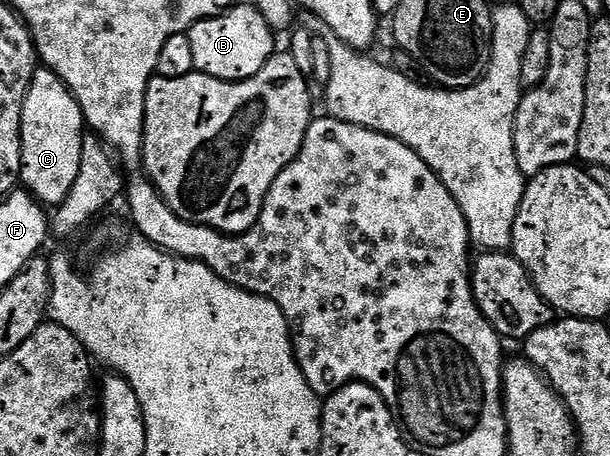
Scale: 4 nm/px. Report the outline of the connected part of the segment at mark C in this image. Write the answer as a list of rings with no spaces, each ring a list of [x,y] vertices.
[[[36,68],[21,115],[21,185],[40,205],[54,207],[65,199],[65,195],[69,195],[69,187],[73,187],[81,167],[83,142],[79,125],[81,129],[83,124],[83,112],[69,87],[65,87],[63,80],[51,69]]]

